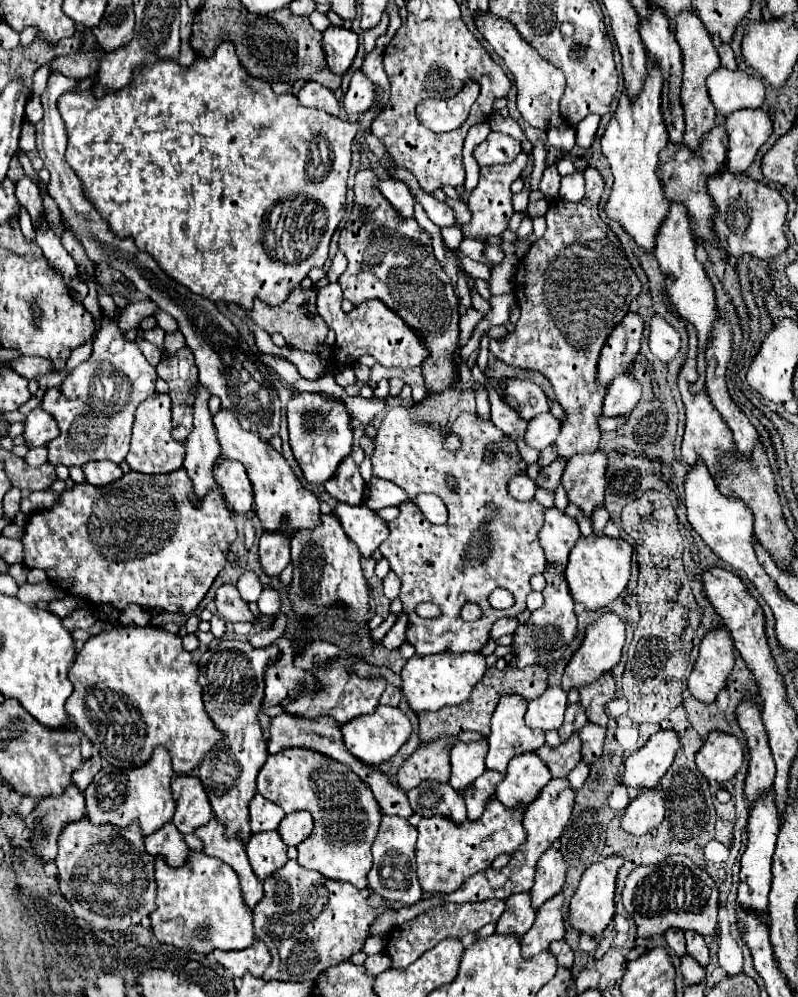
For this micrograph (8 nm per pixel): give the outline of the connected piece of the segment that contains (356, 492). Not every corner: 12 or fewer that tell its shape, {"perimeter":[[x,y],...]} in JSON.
{"perimeter":[[347,457],[325,491],[341,503],[359,505],[365,481]]}

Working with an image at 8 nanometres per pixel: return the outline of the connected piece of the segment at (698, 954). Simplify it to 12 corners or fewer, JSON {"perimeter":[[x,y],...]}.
{"perimeter":[[685,931],[689,955],[705,967],[709,949],[695,931]]}

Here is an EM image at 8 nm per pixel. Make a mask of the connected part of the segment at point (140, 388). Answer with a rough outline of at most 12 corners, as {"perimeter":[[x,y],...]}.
{"perimeter":[[117,325],[45,391],[51,465],[121,463],[157,373]]}

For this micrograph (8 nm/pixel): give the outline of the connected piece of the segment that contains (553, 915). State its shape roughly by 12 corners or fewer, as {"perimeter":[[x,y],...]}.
{"perimeter":[[563,895],[539,907],[521,937],[529,959],[565,935]]}

